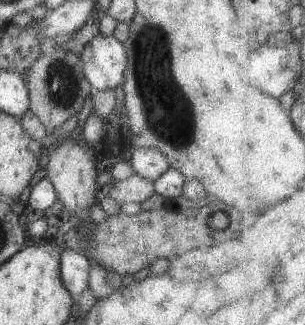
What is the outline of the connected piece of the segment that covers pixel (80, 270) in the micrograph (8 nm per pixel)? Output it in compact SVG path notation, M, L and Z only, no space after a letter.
M61 251L61 277L70 294L77 298L88 289L88 270L90 261L80 252Z

